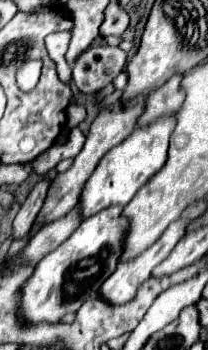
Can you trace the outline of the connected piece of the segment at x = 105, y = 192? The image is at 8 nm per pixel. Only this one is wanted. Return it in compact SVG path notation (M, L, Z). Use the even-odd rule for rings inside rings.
M165 114L147 126L135 128L135 132L131 136L127 136L127 140L123 140L119 146L115 146L113 150L109 150L103 156L103 160L99 162L99 166L87 180L83 194L81 194L79 206L81 206L83 218L89 218L89 216L97 214L99 210L113 206L113 204L127 206L127 202L131 202L131 198L137 194L137 190L153 174L157 174L163 168L163 164L167 160L169 136L171 136L173 128L175 128L175 114Z

